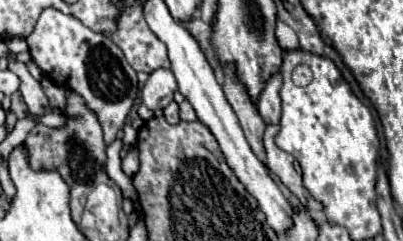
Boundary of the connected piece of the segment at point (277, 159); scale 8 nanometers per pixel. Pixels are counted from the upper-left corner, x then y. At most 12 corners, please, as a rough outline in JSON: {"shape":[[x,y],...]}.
{"shape":[[267,125],[263,137],[269,171],[297,195],[309,211],[321,211],[303,187],[287,151],[275,145],[279,125]]}

